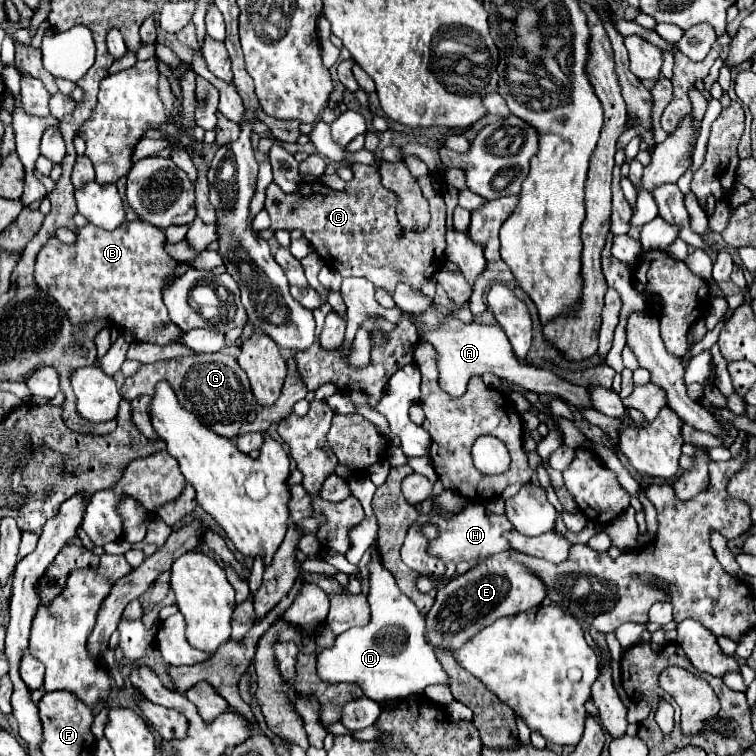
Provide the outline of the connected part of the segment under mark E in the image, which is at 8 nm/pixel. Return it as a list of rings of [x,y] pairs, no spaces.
[[[501,552],[481,560],[469,572],[451,578],[447,584],[439,586],[435,604],[427,612],[427,640],[433,648],[459,650],[473,634],[477,634],[487,624],[495,622],[501,616],[511,616],[525,612],[533,606],[539,606],[547,596],[547,588],[537,574],[527,566],[515,562],[511,552]]]

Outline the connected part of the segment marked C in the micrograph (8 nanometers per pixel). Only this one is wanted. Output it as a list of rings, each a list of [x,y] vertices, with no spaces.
[[[353,164],[351,166],[355,178],[347,182],[345,192],[337,192],[321,182],[301,182],[295,192],[283,192],[275,182],[269,184],[265,190],[265,210],[271,218],[271,230],[301,230],[303,238],[311,244],[311,248],[323,258],[331,270],[337,270],[343,278],[347,276],[363,276],[373,282],[375,288],[383,288],[393,296],[393,288],[399,282],[399,272],[405,274],[405,284],[413,290],[421,288],[421,282],[431,278],[439,264],[443,266],[443,252],[445,252],[445,202],[437,196],[429,184],[429,178],[419,178],[419,186],[431,206],[431,224],[425,232],[409,232],[403,230],[397,220],[397,198],[389,198],[387,190],[381,184],[381,176],[373,166]]]

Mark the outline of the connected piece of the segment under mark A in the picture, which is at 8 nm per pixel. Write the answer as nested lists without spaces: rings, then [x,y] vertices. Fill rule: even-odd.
[[[437,306],[437,312],[425,312],[415,314],[417,320],[423,322],[423,338],[433,344],[439,352],[439,384],[445,392],[453,396],[461,396],[465,392],[465,386],[473,374],[481,376],[485,372],[493,372],[499,378],[505,378],[507,382],[527,388],[537,394],[555,394],[569,402],[571,406],[591,406],[589,392],[583,386],[571,384],[567,380],[561,380],[557,374],[549,370],[539,370],[533,366],[523,366],[513,356],[513,348],[501,330],[499,324],[495,326],[481,326],[481,324],[463,324],[457,318],[451,318],[453,308]]]

